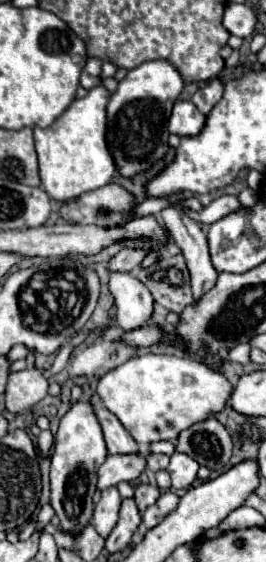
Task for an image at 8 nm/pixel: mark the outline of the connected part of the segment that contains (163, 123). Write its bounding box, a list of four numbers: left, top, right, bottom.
[106,60,184,178]

